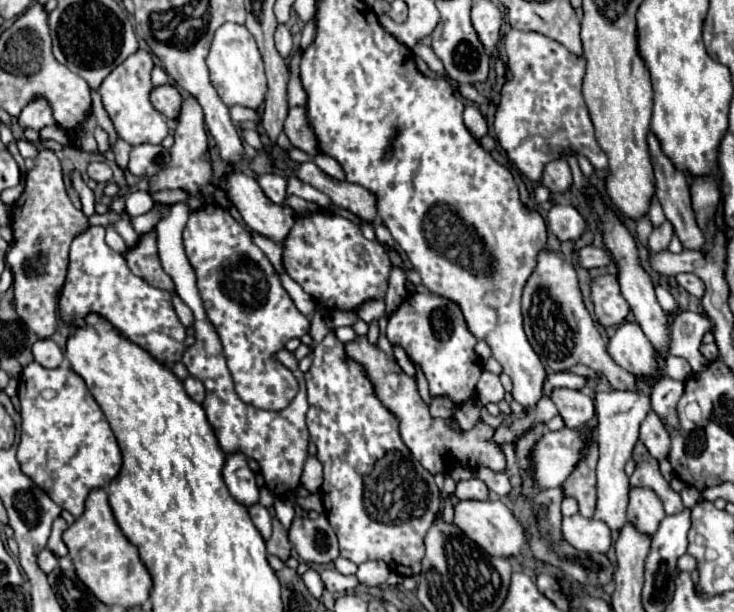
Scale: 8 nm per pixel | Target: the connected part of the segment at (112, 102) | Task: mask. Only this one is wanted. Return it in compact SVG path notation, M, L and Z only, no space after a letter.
M146 50L134 52L130 58L126 58L120 66L116 66L102 82L98 88L98 94L102 98L104 110L108 112L118 138L126 140L130 146L138 144L160 144L168 136L168 126L166 126L166 116L162 116L150 102L150 92L152 92L152 80L150 72L154 68L154 62Z

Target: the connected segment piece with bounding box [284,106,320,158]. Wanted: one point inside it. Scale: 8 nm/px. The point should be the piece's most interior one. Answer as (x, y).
(297, 128)

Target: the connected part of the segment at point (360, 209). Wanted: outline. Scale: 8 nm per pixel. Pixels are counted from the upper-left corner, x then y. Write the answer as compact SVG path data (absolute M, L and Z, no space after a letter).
M304 162L300 166L298 178L312 184L320 192L328 194L336 206L350 210L352 214L360 216L362 220L368 220L368 222L378 220L376 198L364 186L352 184L352 182L346 182L346 180L340 182L340 180L328 176L324 170L320 170L314 162Z

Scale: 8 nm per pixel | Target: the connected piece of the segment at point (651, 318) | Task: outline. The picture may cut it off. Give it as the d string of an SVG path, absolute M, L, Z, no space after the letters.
M598 198L594 202L594 212L600 216L600 220L604 224L604 244L612 252L612 256L614 256L614 260L618 264L618 280L620 280L622 296L630 304L630 310L634 312L638 326L642 328L642 332L646 334L646 338L650 340L650 344L656 348L656 354L658 356L666 356L668 348L670 348L670 324L668 324L668 318L666 318L664 310L660 308L660 304L656 300L654 286L652 286L652 280L650 280L648 272L640 266L638 250L636 250L636 240L630 236L630 232L626 230L626 226L622 222L618 222L618 218L614 216L614 212L608 210L602 204L602 200L598 200Z

